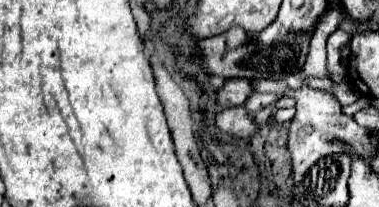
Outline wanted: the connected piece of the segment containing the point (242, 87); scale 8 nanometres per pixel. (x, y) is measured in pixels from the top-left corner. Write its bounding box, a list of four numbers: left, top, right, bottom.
[217,79,255,107]

